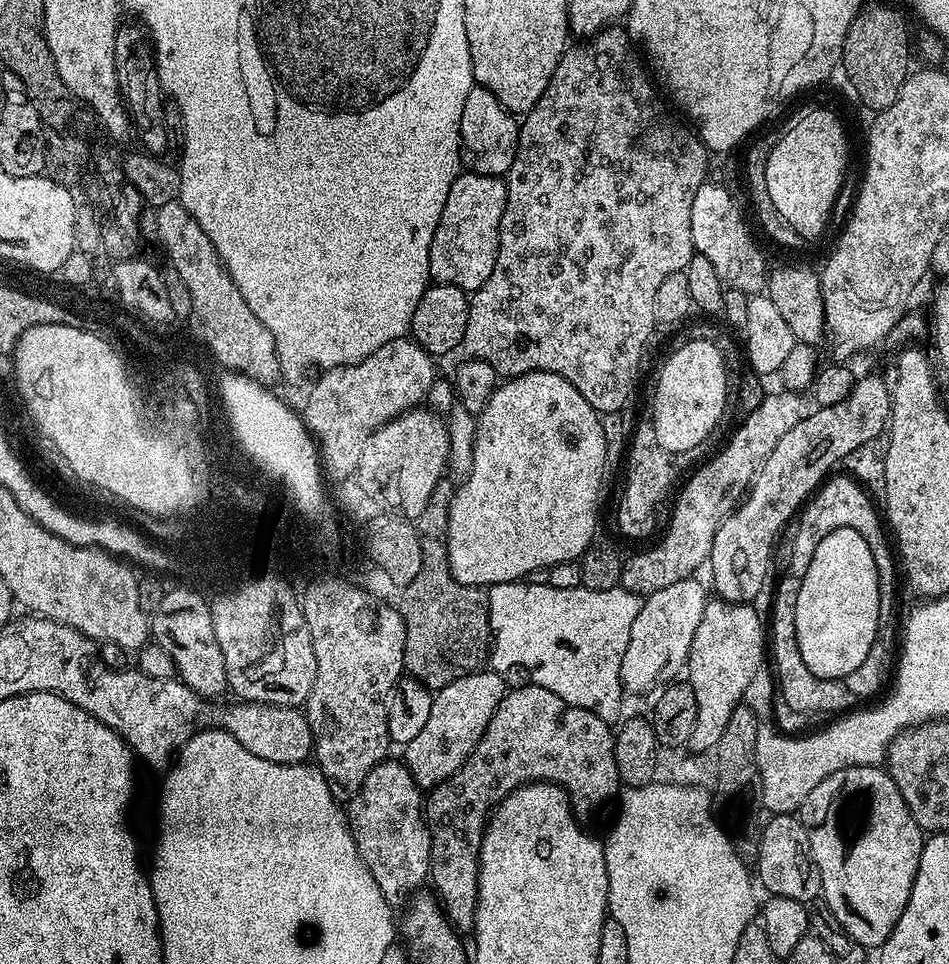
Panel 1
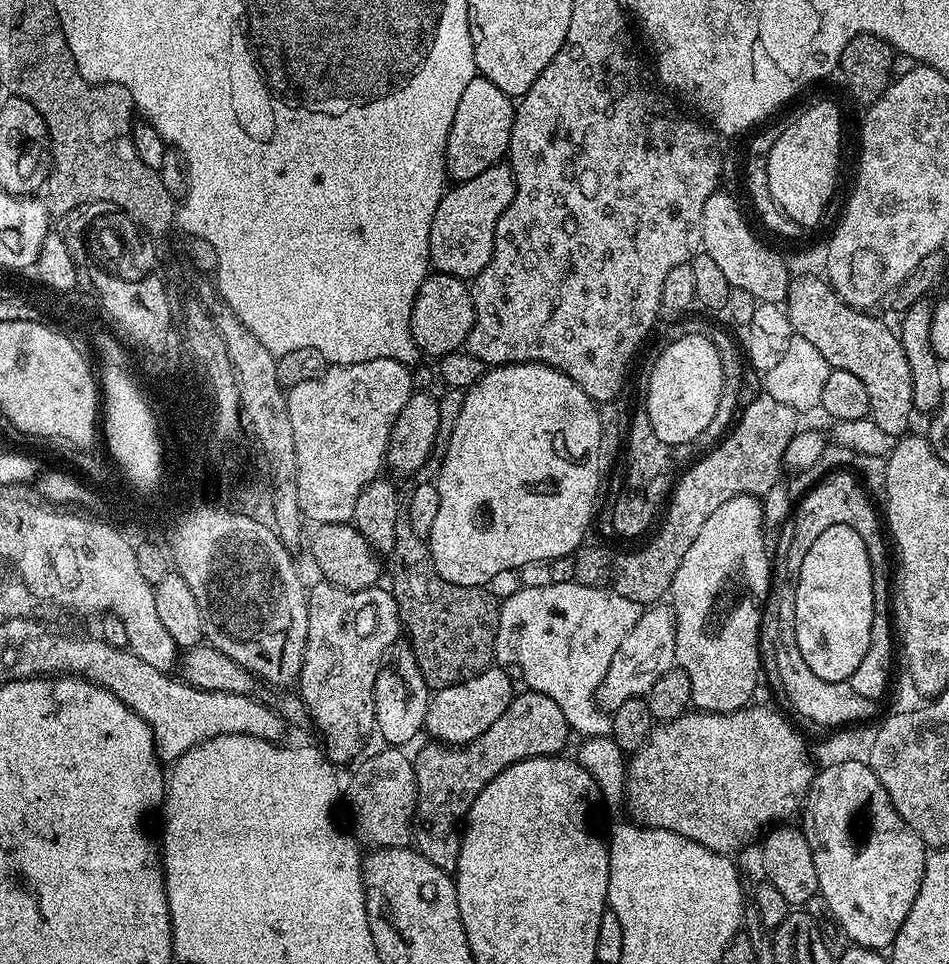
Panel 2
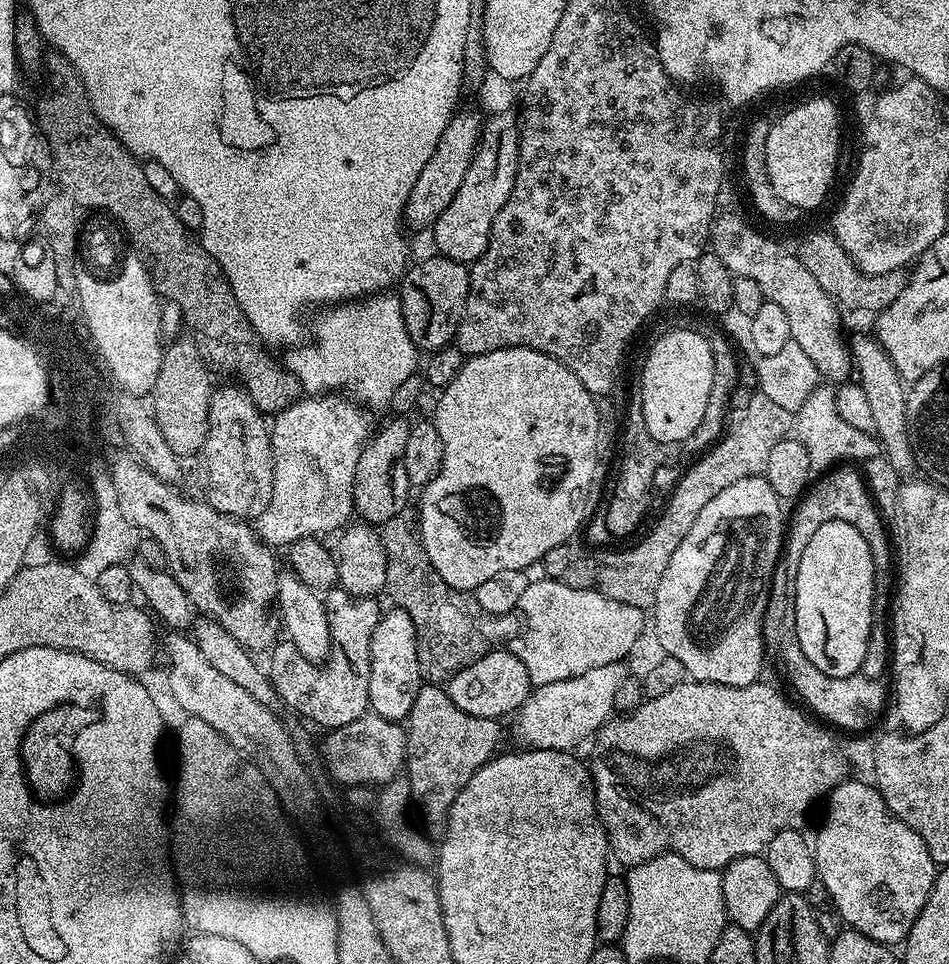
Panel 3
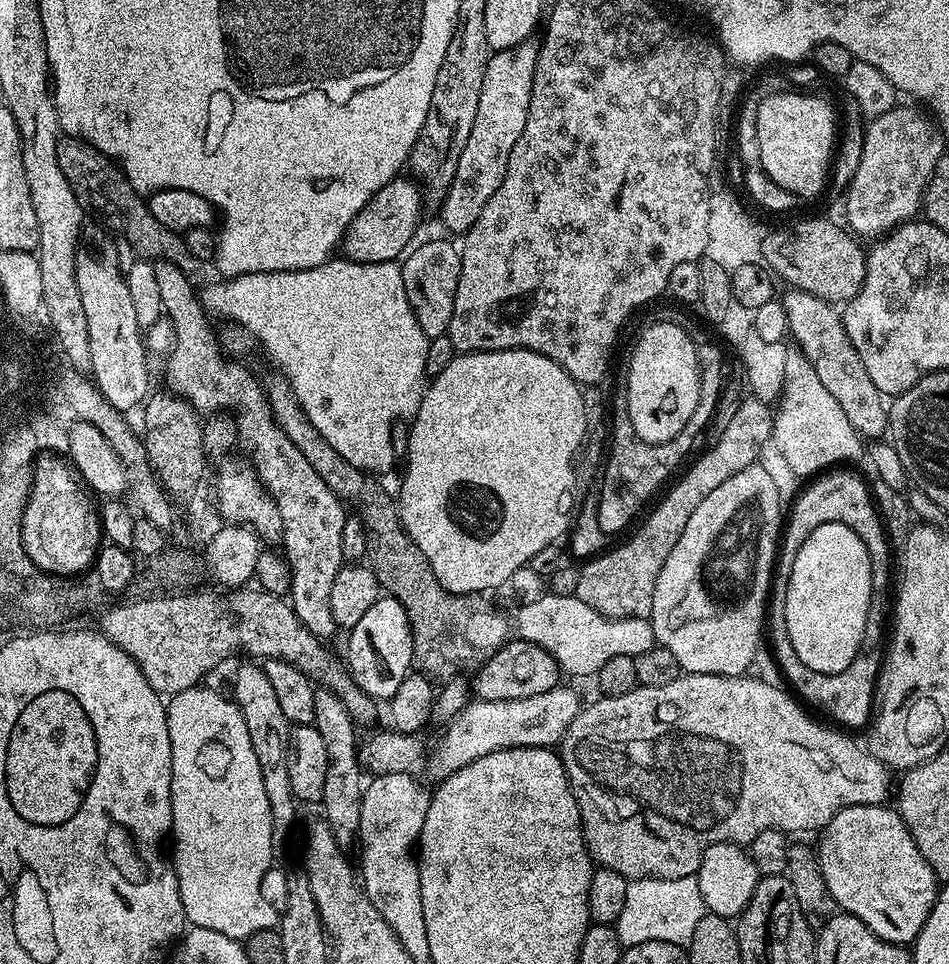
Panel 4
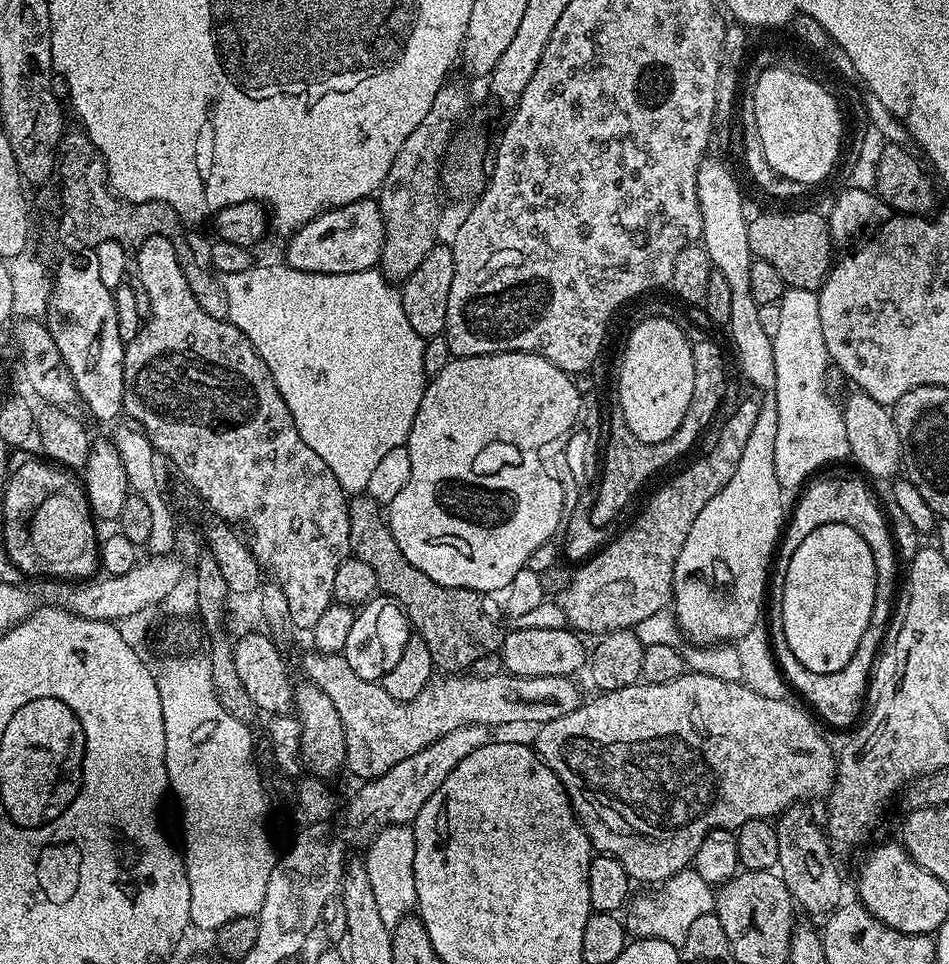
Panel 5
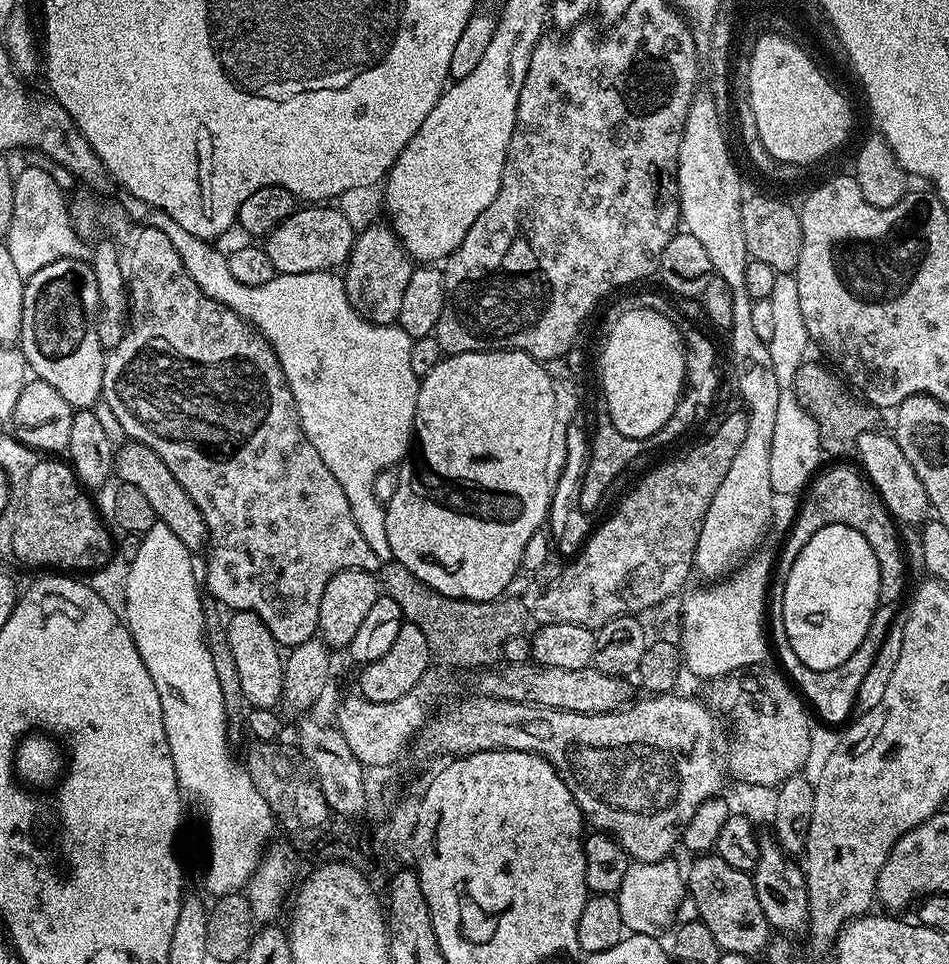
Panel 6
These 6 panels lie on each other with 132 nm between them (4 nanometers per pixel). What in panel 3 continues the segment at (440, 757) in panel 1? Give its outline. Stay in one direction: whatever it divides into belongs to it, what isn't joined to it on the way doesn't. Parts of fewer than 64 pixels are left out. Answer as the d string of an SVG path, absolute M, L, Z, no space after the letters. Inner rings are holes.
M497 650L478 658L478 662L474 662L474 666L466 666L466 670L458 670L458 674L454 674L451 680L447 681L446 691L448 697L454 702L454 706L458 706L458 710L471 716L481 716L494 720L504 718L507 712L508 715L516 713L526 702L533 687L530 674L526 674L526 666L522 666L522 658L518 658L510 650Z

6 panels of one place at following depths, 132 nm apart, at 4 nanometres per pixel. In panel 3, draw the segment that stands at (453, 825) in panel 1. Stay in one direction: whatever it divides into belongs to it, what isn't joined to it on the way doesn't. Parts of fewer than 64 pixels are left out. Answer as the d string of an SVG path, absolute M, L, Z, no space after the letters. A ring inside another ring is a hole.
M431 682L420 687L418 698L414 698L414 706L410 706L410 714L406 721L407 756L403 771L406 773L406 779L412 791L411 803L416 808L420 807L420 812L426 819L443 821L448 815L454 798L458 798L462 786L470 782L472 775L486 761L497 755L499 748L496 747L500 744L500 724L499 719L471 716L458 710L458 706L454 706L454 702L448 697L443 687Z

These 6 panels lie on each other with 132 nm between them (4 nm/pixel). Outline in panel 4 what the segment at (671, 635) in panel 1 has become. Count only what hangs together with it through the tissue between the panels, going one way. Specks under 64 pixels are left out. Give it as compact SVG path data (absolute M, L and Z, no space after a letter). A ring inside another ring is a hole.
M557 686L546 694L513 700L473 699L455 719L443 729L444 737L427 757L428 776L432 782L445 780L470 762L486 754L507 748L552 748L559 745L570 722L580 713L582 699L572 688ZM432 754L432 757L431 757Z

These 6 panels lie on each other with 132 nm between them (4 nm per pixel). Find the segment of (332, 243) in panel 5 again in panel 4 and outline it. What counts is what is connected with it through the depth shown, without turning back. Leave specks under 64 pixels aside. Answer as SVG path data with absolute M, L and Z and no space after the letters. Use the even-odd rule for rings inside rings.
M397 178L391 180L386 186L382 186L382 190L374 194L374 198L357 214L354 223L344 233L342 252L353 264L399 261L405 255L409 245L413 243L412 235L415 234L416 227L420 224L422 188L415 179L404 179Z

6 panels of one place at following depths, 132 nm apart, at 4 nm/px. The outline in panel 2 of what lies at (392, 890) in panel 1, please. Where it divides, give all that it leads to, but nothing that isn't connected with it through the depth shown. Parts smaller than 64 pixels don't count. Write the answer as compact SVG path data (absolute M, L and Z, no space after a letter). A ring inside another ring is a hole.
M384 746L381 749L373 756L365 755L351 769L352 781L346 784L346 804L348 800L352 807L355 835L365 845L368 843L372 848L402 848L411 841L412 818L416 815L416 766L404 753L407 751L399 747Z

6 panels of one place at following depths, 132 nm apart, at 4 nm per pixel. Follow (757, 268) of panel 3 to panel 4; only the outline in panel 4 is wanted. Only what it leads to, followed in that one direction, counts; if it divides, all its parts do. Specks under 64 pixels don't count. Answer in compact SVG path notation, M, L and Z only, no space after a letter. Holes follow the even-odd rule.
M788 290L782 299L791 339L796 339L795 347L803 352L810 366L814 366L822 386L826 386L826 391L842 406L846 418L850 418L850 426L854 426L862 438L883 437L890 428L886 400L878 386L874 386L862 358L858 358L858 350L854 350L846 334L843 315L837 309L835 312L829 301L809 292Z

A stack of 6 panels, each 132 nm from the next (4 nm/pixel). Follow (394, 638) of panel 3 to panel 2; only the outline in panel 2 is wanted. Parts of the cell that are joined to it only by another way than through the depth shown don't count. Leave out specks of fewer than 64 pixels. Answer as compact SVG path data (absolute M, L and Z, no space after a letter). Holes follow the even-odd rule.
M397 642L388 651L374 686L375 731L380 732L383 743L388 746L408 746L419 732L425 731L424 719L428 713L430 689L422 678L422 670L408 642Z

